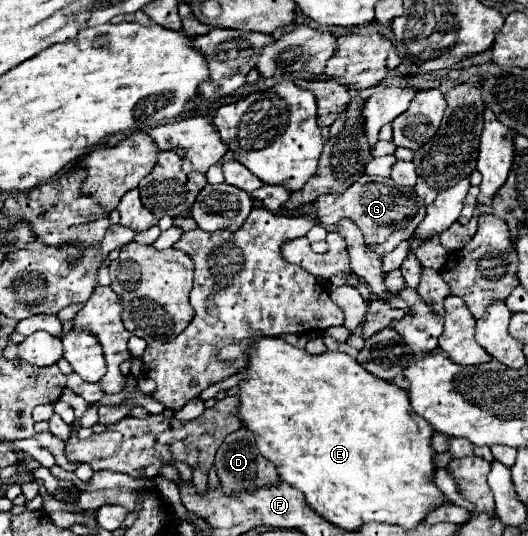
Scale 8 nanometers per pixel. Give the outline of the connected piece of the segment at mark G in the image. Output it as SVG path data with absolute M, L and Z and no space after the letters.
M384 178L384 180L372 180L366 184L352 184L346 192L342 194L326 194L316 200L318 208L318 218L326 228L336 226L340 220L350 218L364 234L364 242L368 248L372 248L380 258L394 250L402 240L412 238L416 226L424 220L426 216L426 204L424 200L418 198L414 188L404 188L398 186L394 180Z

